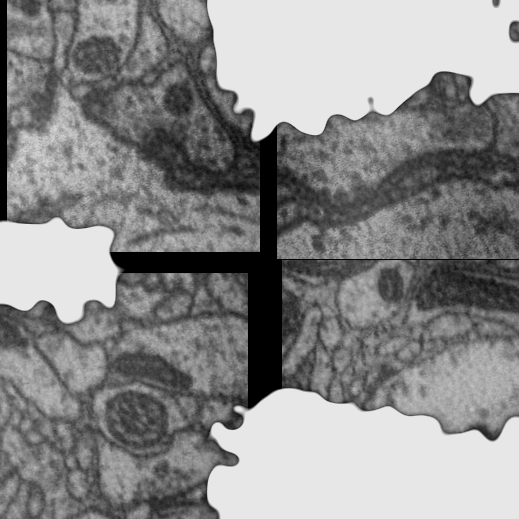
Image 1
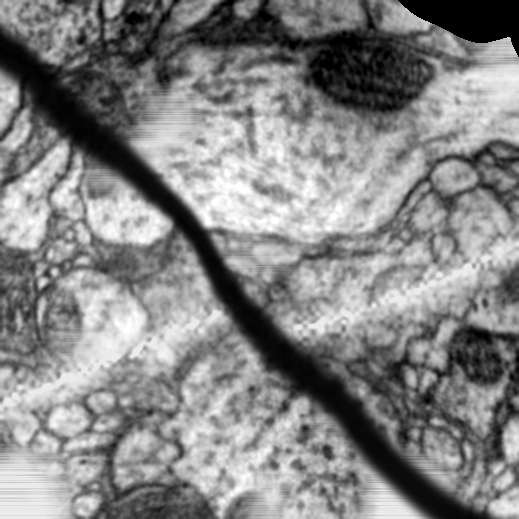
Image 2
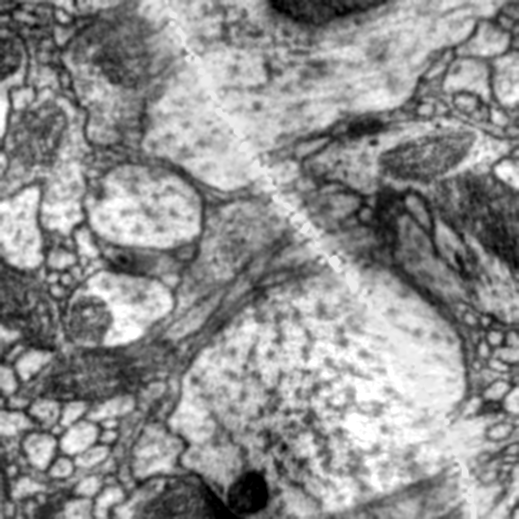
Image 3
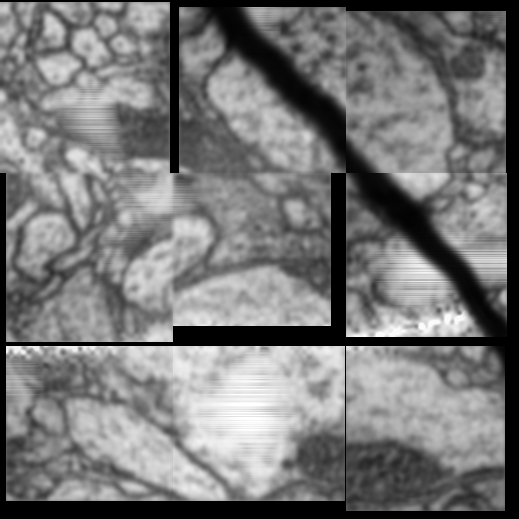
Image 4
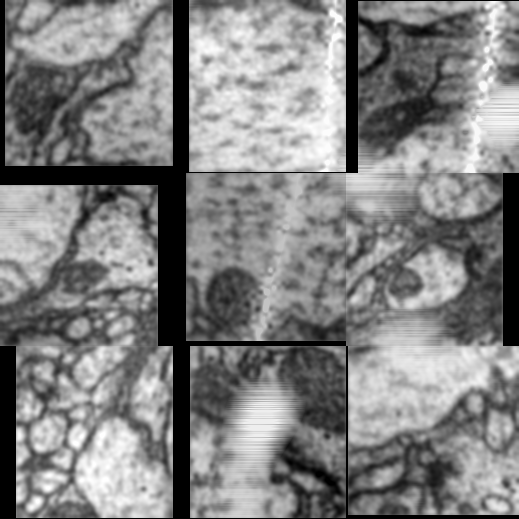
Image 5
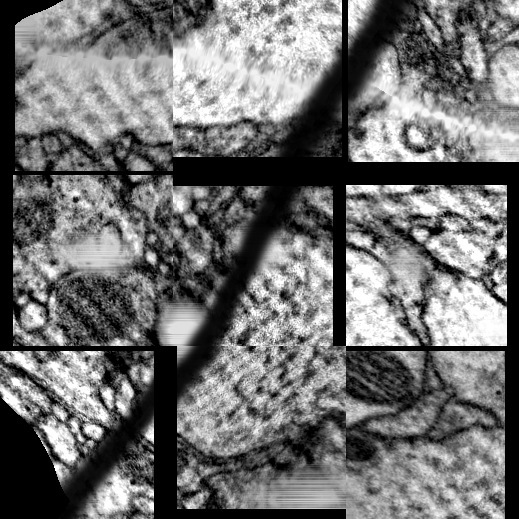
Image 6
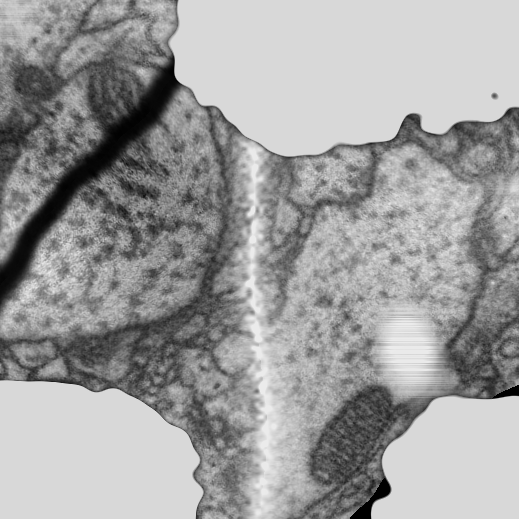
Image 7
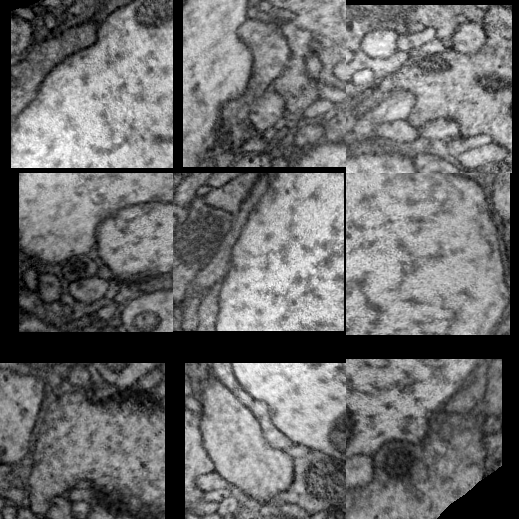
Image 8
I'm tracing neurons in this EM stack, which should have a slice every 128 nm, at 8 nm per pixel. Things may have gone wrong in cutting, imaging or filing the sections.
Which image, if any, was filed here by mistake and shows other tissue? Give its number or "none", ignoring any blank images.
1

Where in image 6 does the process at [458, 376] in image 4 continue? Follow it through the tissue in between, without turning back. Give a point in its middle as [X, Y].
[50, 142]

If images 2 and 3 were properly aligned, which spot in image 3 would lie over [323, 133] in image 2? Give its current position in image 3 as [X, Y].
[311, 47]

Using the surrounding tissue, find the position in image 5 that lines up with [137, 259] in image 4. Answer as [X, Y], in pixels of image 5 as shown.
[422, 204]

